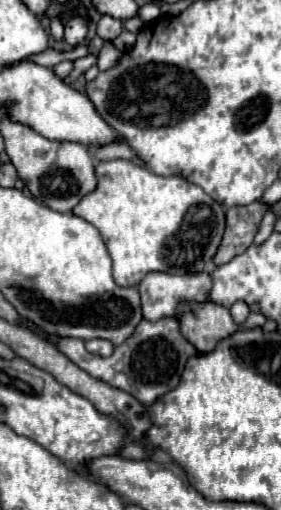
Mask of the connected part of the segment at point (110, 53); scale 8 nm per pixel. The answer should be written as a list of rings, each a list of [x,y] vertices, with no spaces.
[[[105,42],[105,46],[103,46],[101,52],[99,52],[99,62],[97,62],[97,66],[99,66],[101,72],[103,72],[103,70],[109,70],[111,66],[117,64],[119,58],[121,58],[121,52],[119,52],[111,42]]]

